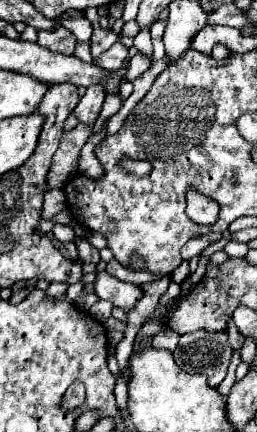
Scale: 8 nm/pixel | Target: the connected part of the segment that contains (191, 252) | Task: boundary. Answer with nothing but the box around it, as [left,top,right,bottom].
[181,232,221,260]

